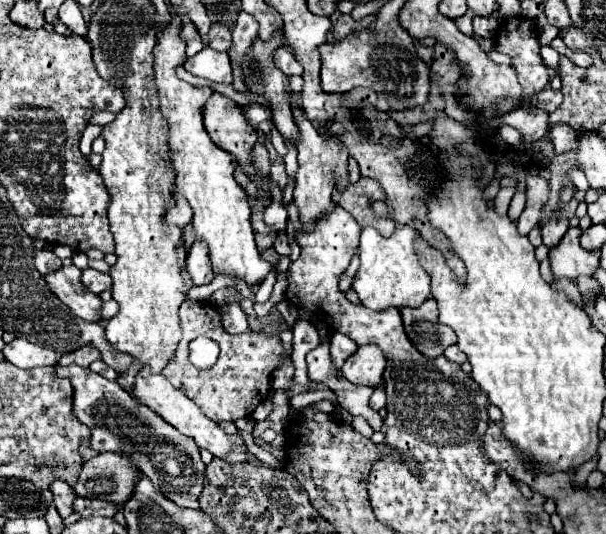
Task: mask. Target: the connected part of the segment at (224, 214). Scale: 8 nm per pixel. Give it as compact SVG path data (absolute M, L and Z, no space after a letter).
M147 16L147 24L157 28L157 46L155 46L155 80L159 88L161 114L169 124L169 146L171 146L171 164L175 168L173 192L187 198L193 208L193 226L195 236L205 240L211 250L211 262L215 274L231 274L245 280L249 286L257 284L271 272L271 264L265 262L255 246L253 228L249 222L251 210L247 196L241 184L235 180L237 160L229 152L217 148L217 144L207 136L203 126L203 104L213 94L209 88L191 86L177 78L175 70L187 60L185 44L179 36L181 18L173 16L169 24L163 24L159 16Z

